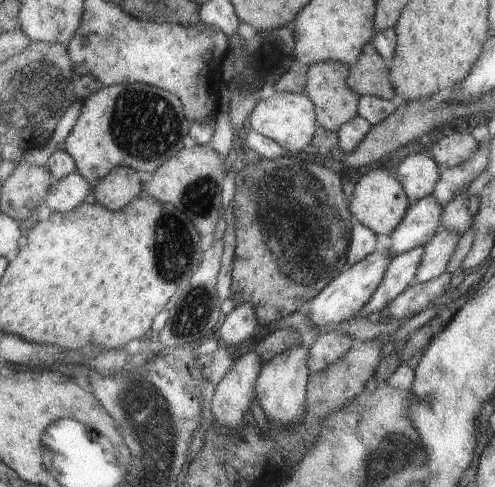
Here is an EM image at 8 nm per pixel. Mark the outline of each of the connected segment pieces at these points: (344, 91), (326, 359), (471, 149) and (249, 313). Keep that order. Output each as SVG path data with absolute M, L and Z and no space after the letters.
M342 61L315 62L309 66L304 93L314 103L317 126L337 131L347 120L357 115L357 104L361 96L348 88L349 72L349 66Z
M338 327L320 332L312 347L309 348L307 365L311 374L320 372L340 360L352 348L355 340Z
M455 130L453 134L448 134L437 140L430 146L430 156L439 166L440 172L454 168L459 164L470 160L474 153L477 153L479 142L464 130Z
M242 302L222 317L213 336L219 338L222 345L238 346L253 337L256 325L257 314L254 306L250 302Z

